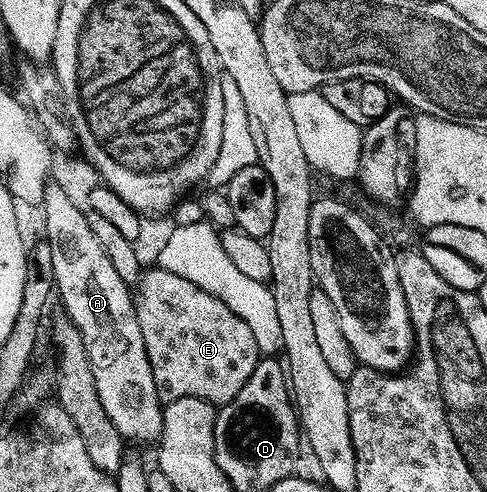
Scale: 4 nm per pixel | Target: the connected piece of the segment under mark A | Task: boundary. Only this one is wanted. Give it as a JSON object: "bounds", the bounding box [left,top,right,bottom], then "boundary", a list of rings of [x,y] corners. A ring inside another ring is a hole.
{"bounds":[43,183,163,443],"boundary":[[[54,183],[46,184],[43,240],[51,247],[55,293],[58,298],[61,296],[60,308],[72,319],[73,325],[79,327],[87,363],[91,363],[95,391],[99,393],[99,403],[107,413],[107,419],[126,442],[153,443],[160,438],[163,427],[163,401],[157,395],[151,375],[147,347],[143,347],[135,297],[89,228],[85,209],[77,204],[65,189]]]}

